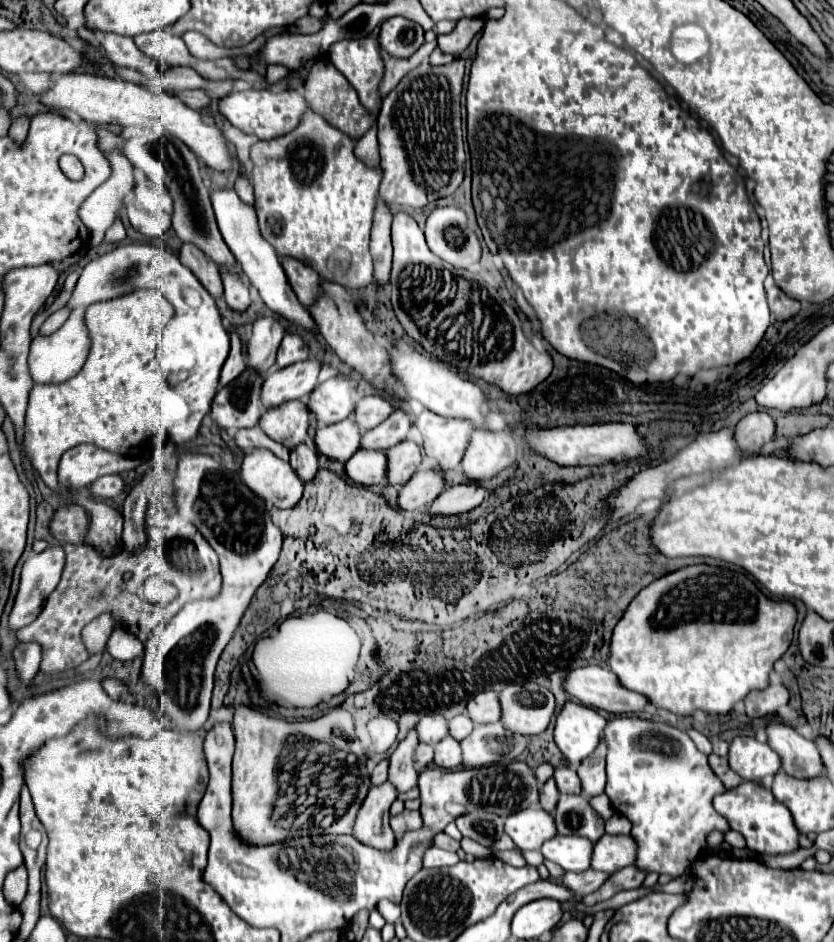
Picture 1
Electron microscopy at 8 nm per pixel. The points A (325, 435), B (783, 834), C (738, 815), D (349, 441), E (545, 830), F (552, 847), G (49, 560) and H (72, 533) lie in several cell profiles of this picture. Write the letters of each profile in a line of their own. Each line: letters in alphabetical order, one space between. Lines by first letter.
A D
B C
E
F
G
H

